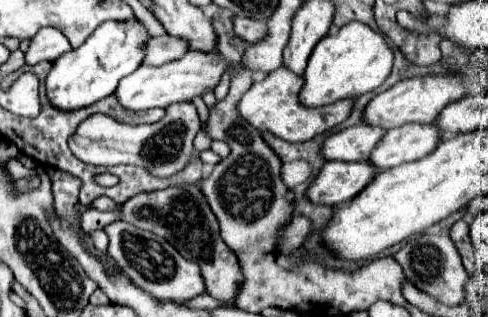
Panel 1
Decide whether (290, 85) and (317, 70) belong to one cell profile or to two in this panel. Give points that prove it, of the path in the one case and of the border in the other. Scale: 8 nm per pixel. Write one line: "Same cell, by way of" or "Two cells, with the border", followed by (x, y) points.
Two cells, with the border (302, 76), (303, 86), (299, 93), (299, 101), (300, 104), (303, 104), (303, 107), (326, 107), (328, 104), (335, 104), (340, 100), (344, 100)

